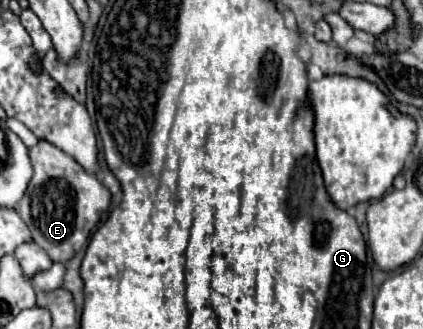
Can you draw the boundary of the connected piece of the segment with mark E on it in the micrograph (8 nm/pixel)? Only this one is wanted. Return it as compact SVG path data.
M46 140L28 148L28 156L34 176L16 210L30 228L32 240L46 250L52 262L68 262L88 242L92 230L108 210L110 190L94 174L88 174L72 156Z

